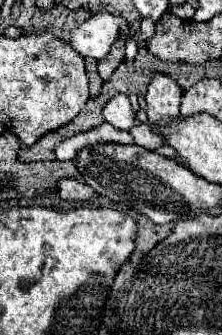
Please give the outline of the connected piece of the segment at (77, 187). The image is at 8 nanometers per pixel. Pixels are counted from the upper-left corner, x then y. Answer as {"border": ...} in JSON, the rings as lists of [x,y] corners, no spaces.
{"border":[[[63,178],[59,182],[59,196],[63,200],[71,200],[71,202],[87,202],[91,198],[97,196],[97,192],[93,192],[93,188],[89,188],[83,182],[71,180],[71,178]]]}

